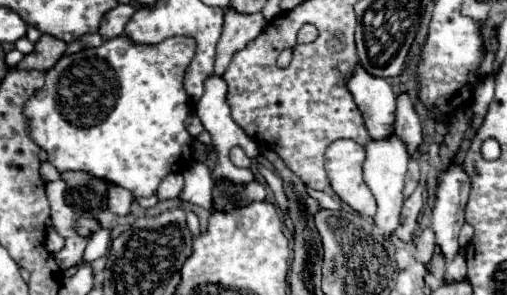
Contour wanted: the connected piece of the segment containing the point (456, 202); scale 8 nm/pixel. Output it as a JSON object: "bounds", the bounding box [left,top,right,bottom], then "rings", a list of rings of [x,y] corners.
{"bounds":[432,165,470,261],"rings":[[[450,165],[450,169],[440,177],[436,191],[436,205],[432,211],[432,231],[436,235],[436,245],[442,249],[446,261],[458,255],[458,233],[464,225],[464,207],[470,193],[470,177],[460,169],[460,165]]]}

